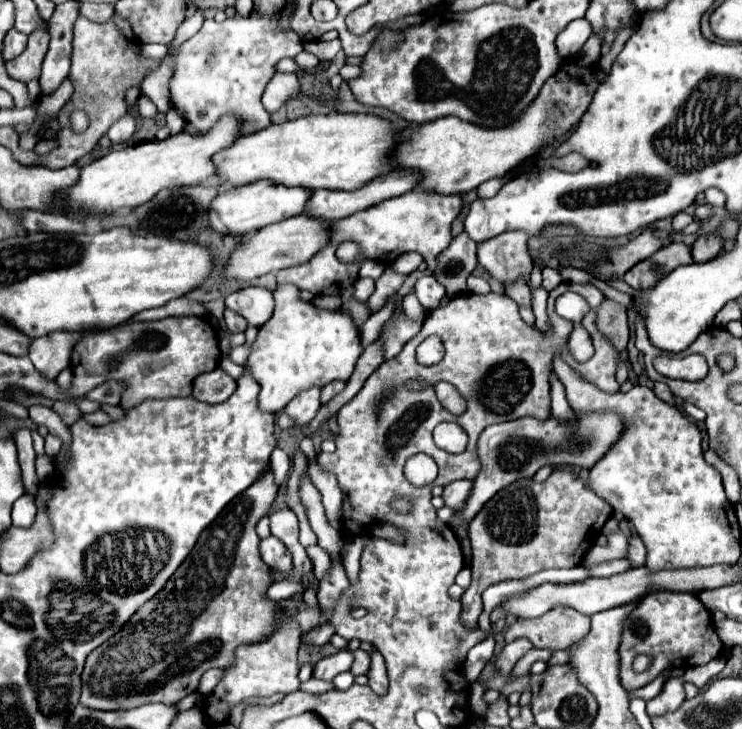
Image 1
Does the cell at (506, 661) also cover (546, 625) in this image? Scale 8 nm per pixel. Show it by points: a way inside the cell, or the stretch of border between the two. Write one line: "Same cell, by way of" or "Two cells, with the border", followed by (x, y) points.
Two cells, with the border (505, 642), (511, 643), (516, 639), (526, 638), (529, 639), (535, 645), (535, 647)

